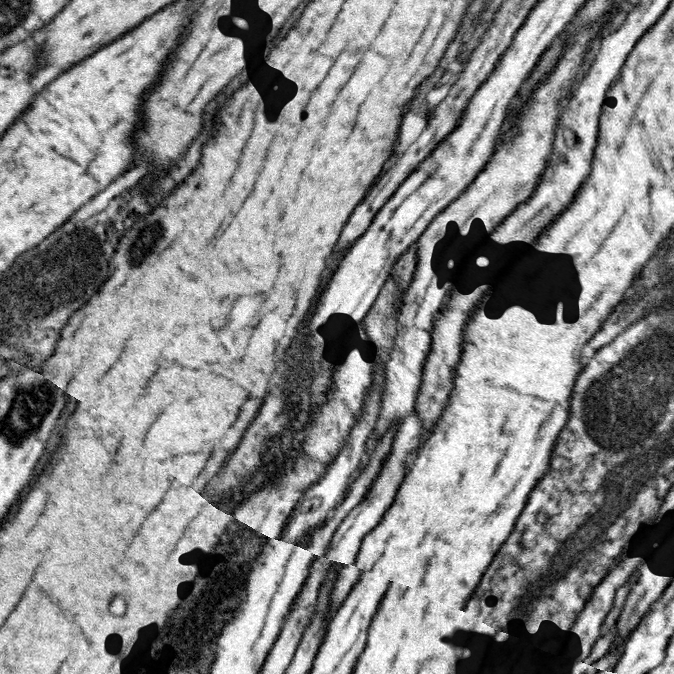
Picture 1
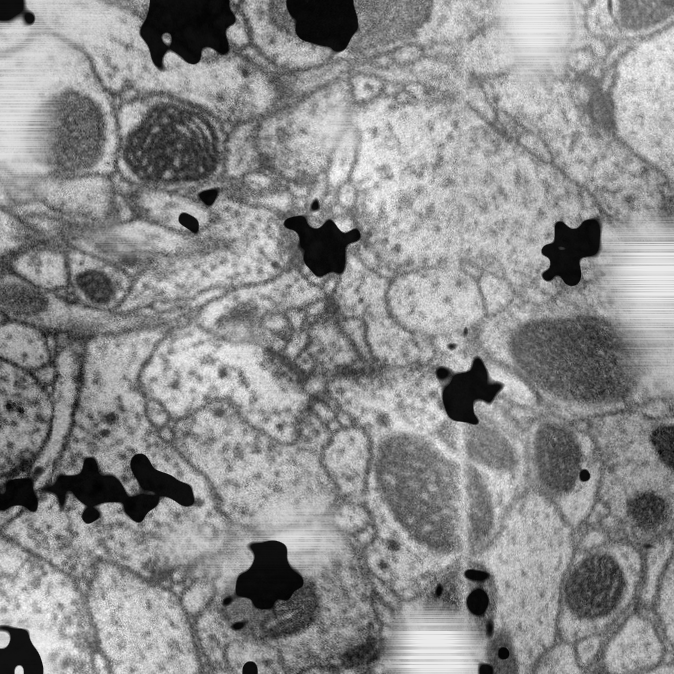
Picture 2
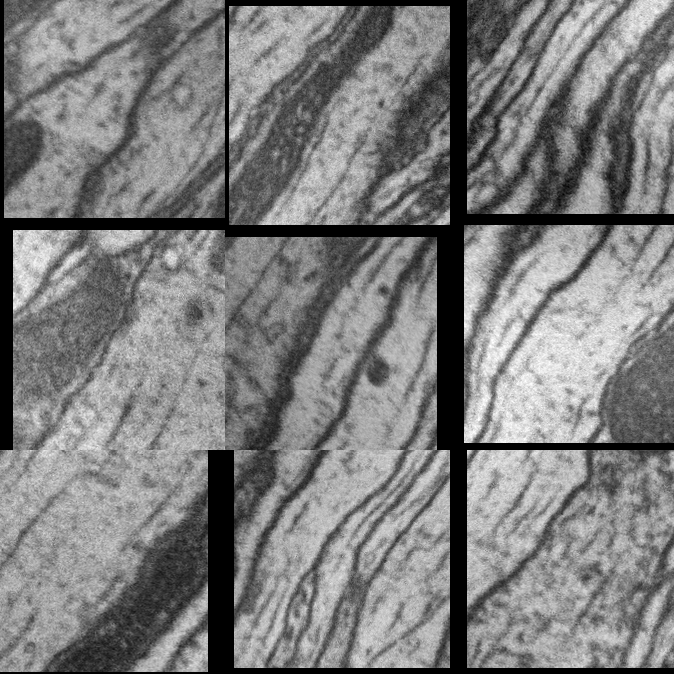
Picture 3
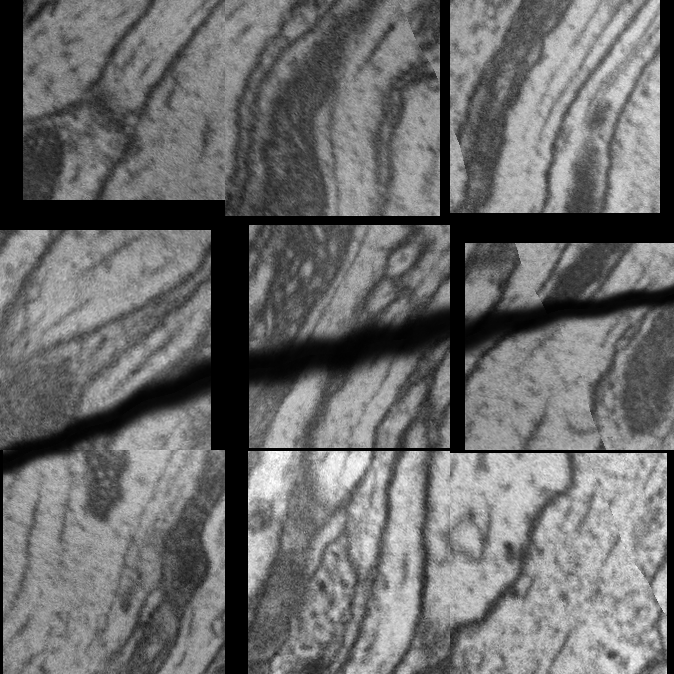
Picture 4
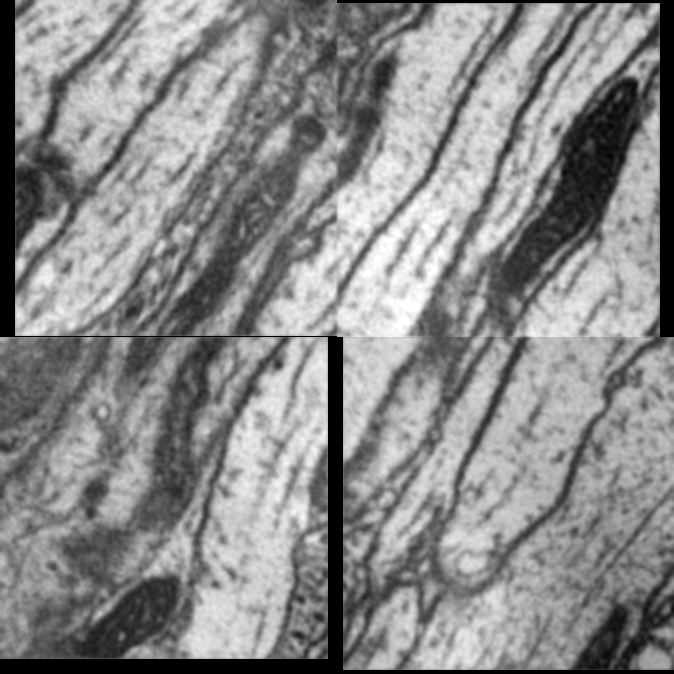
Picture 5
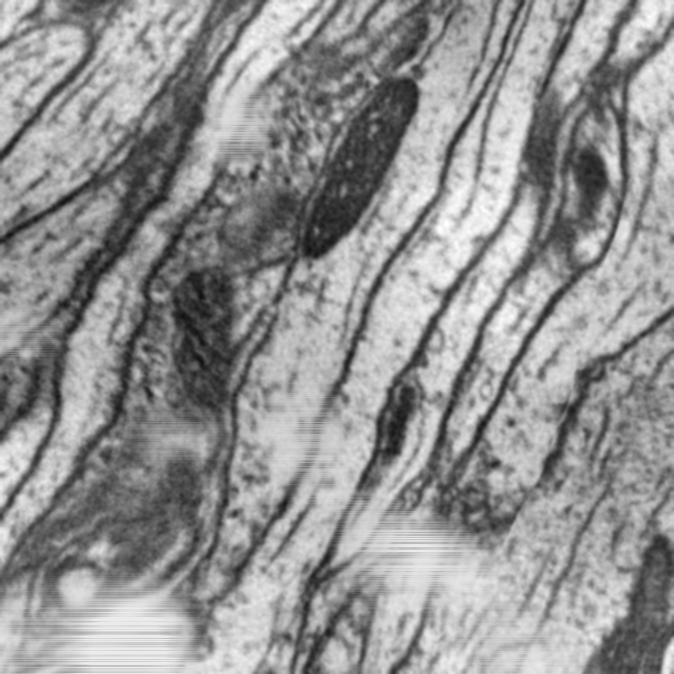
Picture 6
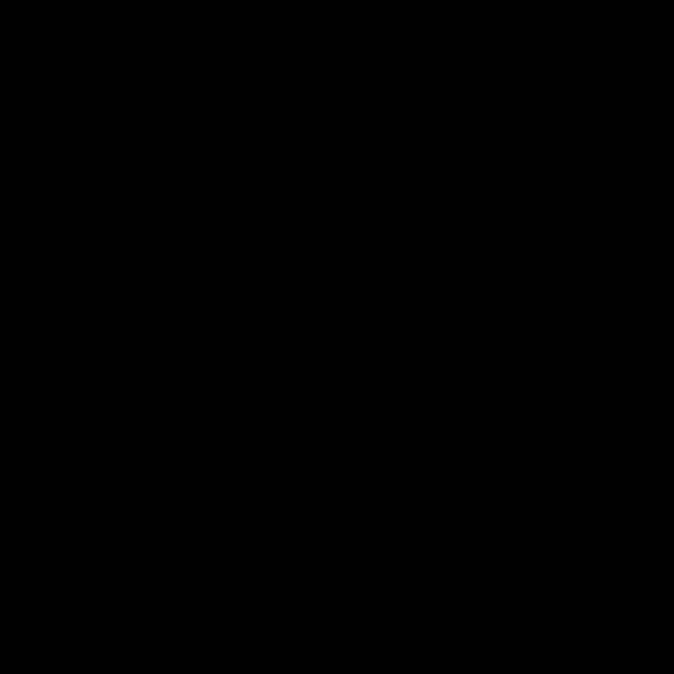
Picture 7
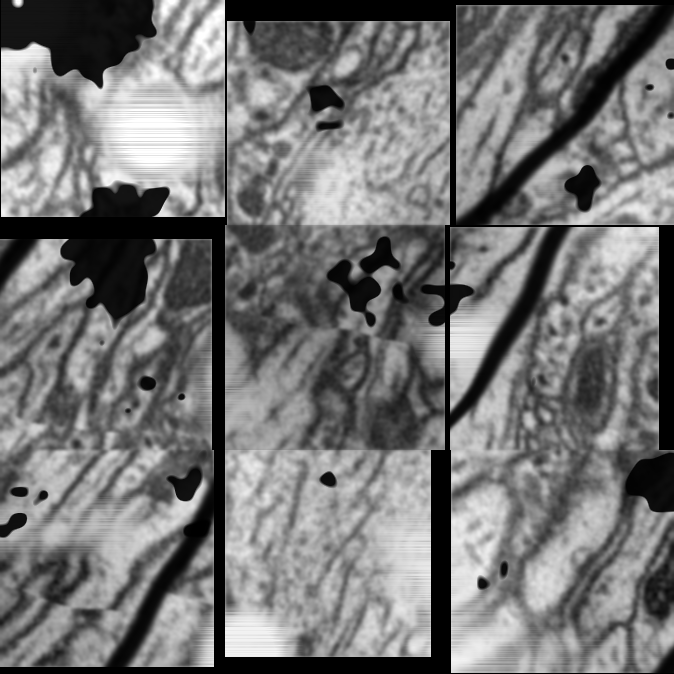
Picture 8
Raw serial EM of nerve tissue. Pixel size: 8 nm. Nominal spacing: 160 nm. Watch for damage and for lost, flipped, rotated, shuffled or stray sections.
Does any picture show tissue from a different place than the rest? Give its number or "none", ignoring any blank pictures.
2

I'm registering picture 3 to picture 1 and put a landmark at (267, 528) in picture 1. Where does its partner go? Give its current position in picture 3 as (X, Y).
(300, 537)

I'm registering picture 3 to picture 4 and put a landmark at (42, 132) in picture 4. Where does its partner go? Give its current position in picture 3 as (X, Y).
(27, 124)

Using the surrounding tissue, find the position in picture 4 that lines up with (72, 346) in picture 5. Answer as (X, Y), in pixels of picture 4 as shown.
(47, 411)

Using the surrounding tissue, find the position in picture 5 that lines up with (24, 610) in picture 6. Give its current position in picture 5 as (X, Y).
(50, 568)

